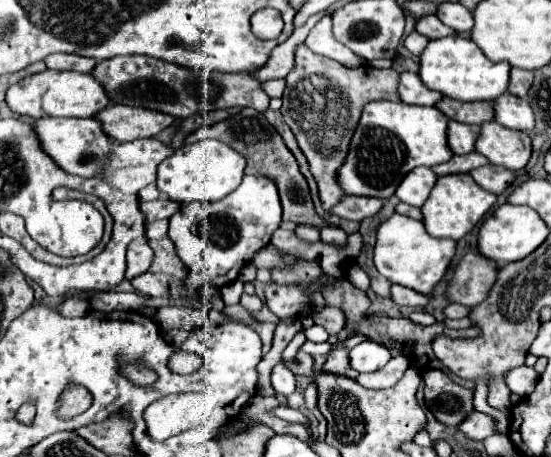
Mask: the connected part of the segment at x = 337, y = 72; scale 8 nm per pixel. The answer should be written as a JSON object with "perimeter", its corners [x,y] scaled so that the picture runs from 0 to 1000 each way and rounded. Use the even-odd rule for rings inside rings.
{"perimeter":[[[555,96],[537,105],[537,144],[519,166],[519,197],[512,210],[515,228],[508,245],[515,249],[515,267],[537,293],[537,306],[563,354],[563,376],[577,398],[581,438],[592,464],[628,429],[628,420],[610,403],[610,376],[617,372],[617,359],[624,359],[624,341],[632,341],[632,315],[653,263],[657,236],[675,219],[722,223],[722,175],[726,162],[715,149],[628,149],[610,131],[570,118]]]}

